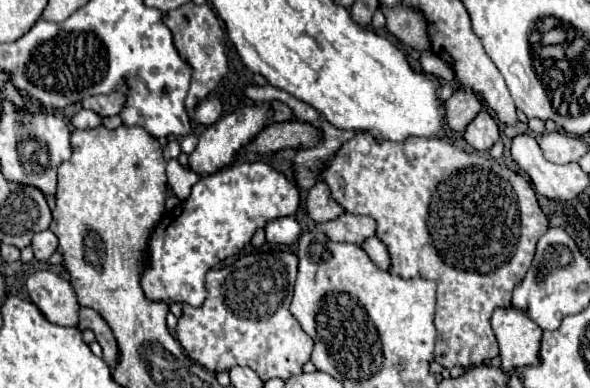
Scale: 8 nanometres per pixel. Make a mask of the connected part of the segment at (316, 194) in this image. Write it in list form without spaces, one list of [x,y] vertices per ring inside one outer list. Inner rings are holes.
[[[318,181],[308,191],[306,207],[308,207],[308,215],[312,217],[314,223],[326,223],[326,221],[332,221],[344,213],[344,209],[330,197],[330,191],[322,181]]]

